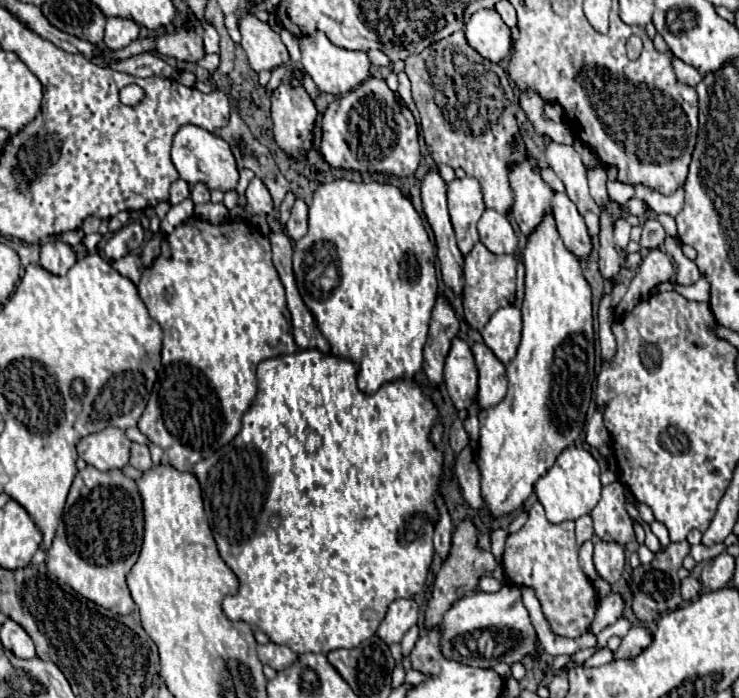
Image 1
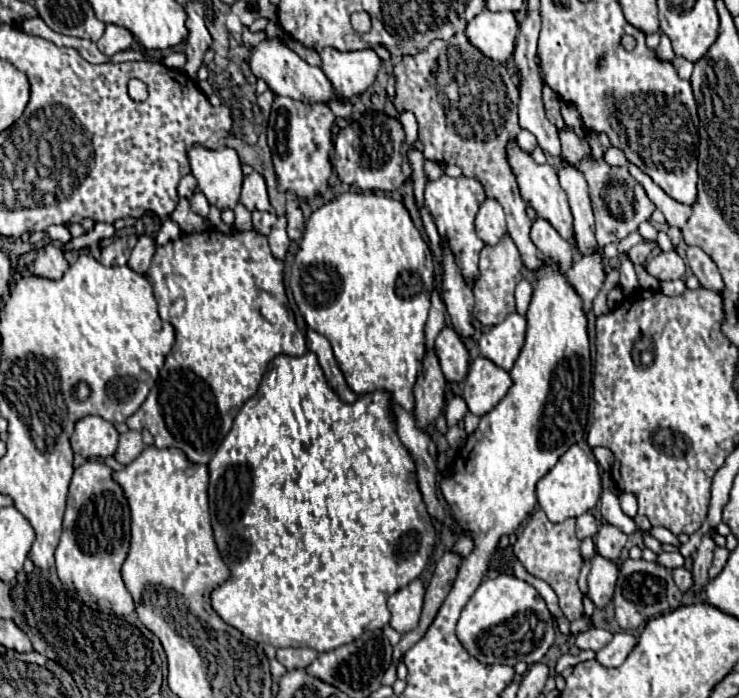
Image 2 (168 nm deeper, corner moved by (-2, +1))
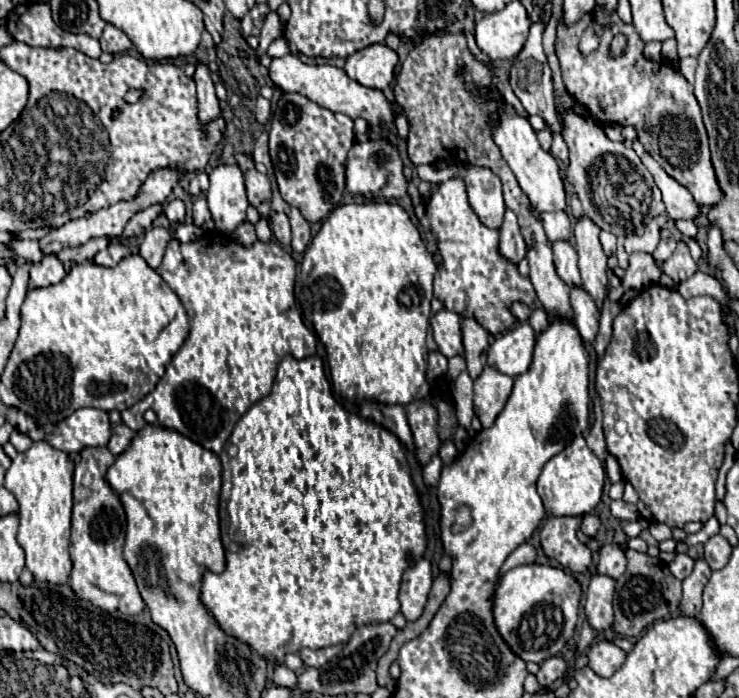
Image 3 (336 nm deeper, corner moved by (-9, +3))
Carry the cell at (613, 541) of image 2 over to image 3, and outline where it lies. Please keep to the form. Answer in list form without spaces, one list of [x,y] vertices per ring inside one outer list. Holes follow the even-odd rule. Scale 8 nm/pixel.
[[[607,542],[605,546],[601,546],[599,550],[599,574],[607,574],[611,578],[619,578],[625,572],[625,552],[619,544],[615,542]]]

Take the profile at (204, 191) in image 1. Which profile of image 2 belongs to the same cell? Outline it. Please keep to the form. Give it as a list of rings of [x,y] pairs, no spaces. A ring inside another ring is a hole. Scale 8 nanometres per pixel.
[[[196,190],[194,196],[190,198],[190,208],[192,208],[192,212],[196,212],[198,216],[206,216],[206,214],[208,214],[210,204],[206,202],[206,196],[204,196],[200,190]]]

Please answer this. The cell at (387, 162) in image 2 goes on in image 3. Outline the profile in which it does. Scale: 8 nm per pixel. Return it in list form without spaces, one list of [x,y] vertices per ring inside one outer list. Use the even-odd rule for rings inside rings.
[[[377,140],[375,144],[355,142],[345,162],[345,176],[347,176],[347,190],[351,194],[361,194],[365,198],[383,198],[383,200],[397,200],[407,194],[407,178],[403,176],[401,154],[397,146],[389,144],[389,140]]]

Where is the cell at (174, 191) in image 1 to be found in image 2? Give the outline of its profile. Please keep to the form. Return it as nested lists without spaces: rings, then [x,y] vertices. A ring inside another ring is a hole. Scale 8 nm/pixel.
[[[188,174],[186,178],[182,178],[182,182],[180,182],[180,186],[178,186],[178,194],[180,194],[182,198],[192,198],[196,186],[198,186],[196,178],[194,178],[192,174]]]

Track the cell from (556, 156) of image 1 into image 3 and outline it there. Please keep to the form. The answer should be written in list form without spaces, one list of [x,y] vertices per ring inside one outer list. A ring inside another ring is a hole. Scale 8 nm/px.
[[[581,216],[575,222],[575,240],[577,240],[577,254],[579,254],[579,270],[581,270],[581,284],[583,288],[597,300],[601,306],[603,298],[607,296],[607,254],[599,242],[597,224],[589,220],[589,216]]]

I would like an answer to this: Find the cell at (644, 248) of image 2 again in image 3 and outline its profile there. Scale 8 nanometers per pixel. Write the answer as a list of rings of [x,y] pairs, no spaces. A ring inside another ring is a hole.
[[[631,254],[629,258],[629,268],[625,272],[625,276],[621,278],[621,286],[619,288],[611,288],[609,290],[609,300],[619,300],[623,296],[625,290],[645,290],[653,284],[659,284],[661,280],[661,268],[655,264],[651,254]]]

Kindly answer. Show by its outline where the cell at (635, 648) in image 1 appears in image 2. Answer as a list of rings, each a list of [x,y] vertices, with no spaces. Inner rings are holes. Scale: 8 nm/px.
[[[628,632],[614,634],[612,642],[596,652],[596,660],[606,668],[616,668],[626,660],[626,656],[632,652],[634,646],[636,646],[636,638],[632,634]]]

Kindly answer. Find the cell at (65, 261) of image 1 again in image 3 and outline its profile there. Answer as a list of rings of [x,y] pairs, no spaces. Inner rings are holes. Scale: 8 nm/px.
[[[51,254],[43,256],[41,262],[35,262],[31,266],[31,278],[29,278],[29,288],[41,288],[41,286],[51,286],[61,282],[67,276],[63,262]]]

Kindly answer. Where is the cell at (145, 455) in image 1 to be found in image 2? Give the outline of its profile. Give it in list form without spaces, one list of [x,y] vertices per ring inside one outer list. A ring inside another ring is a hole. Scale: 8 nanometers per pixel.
[[[128,430],[124,434],[120,434],[118,438],[118,448],[114,452],[114,458],[120,462],[120,464],[130,464],[140,452],[144,450],[144,442],[142,442],[142,436],[138,430]]]

